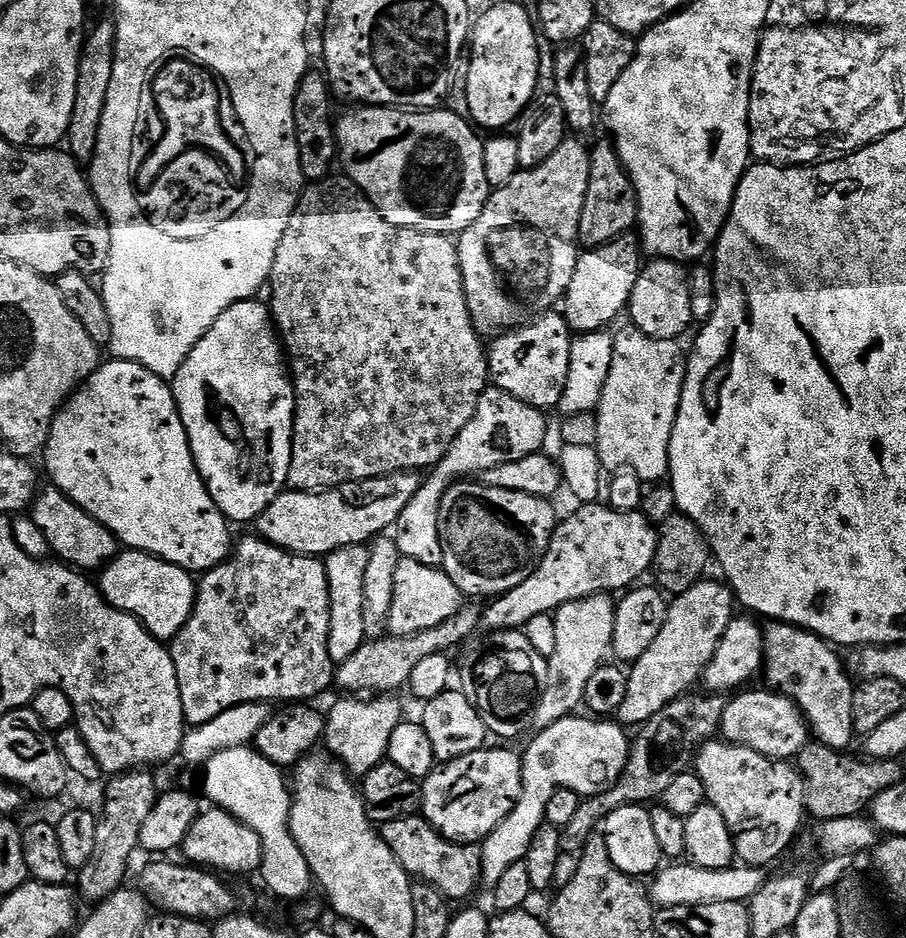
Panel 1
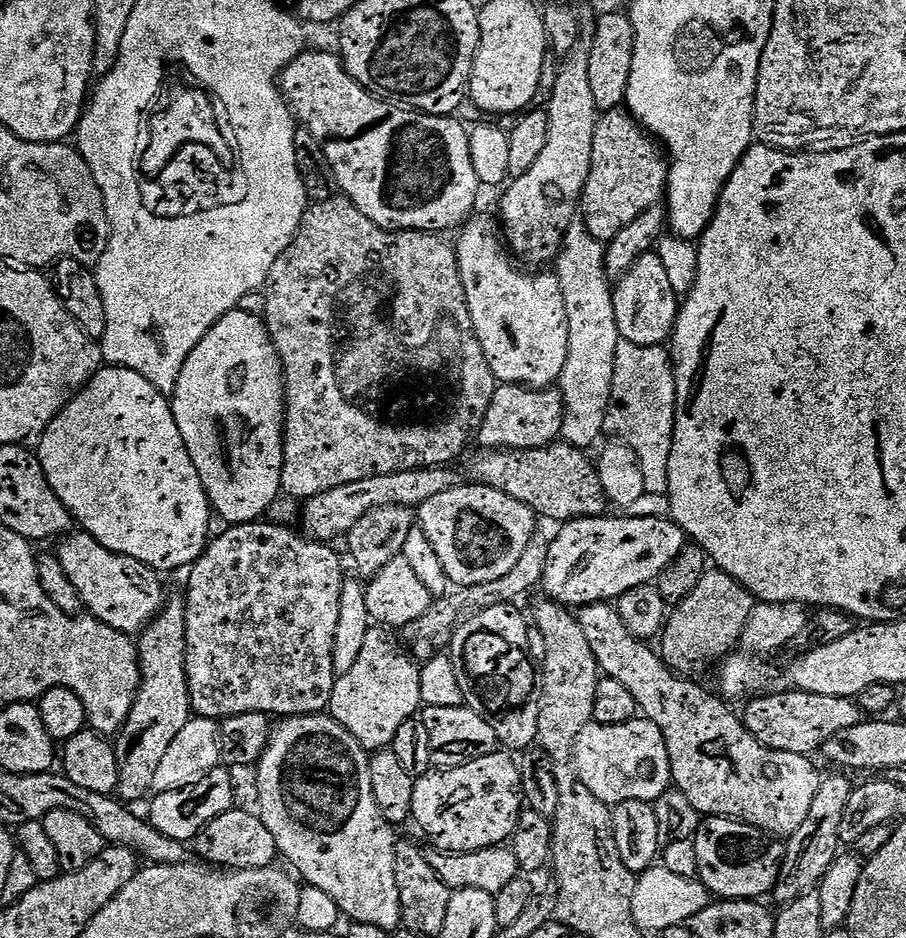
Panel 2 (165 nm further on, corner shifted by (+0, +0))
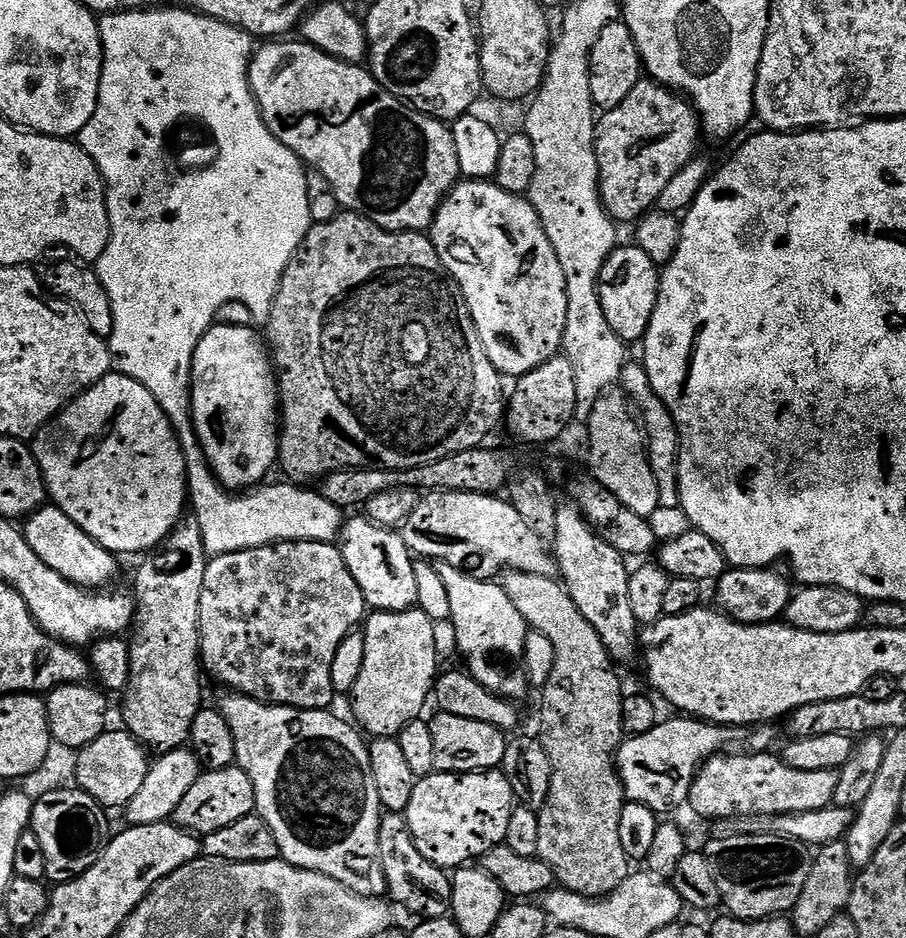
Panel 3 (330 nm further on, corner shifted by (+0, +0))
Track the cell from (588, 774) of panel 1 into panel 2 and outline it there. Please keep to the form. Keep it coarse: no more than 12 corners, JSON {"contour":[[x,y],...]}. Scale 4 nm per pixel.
{"contour":[[643,718],[595,722],[574,763],[609,806],[673,787],[666,738]]}

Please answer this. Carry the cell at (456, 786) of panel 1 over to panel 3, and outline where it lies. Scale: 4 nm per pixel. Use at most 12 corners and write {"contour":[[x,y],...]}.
{"contour":[[503,771],[417,779],[406,819],[440,869],[507,841]]}

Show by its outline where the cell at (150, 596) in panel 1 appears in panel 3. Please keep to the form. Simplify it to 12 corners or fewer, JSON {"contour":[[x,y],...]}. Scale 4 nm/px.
{"contour":[[60,508],[22,531],[30,550],[79,588],[104,590],[120,564]]}

